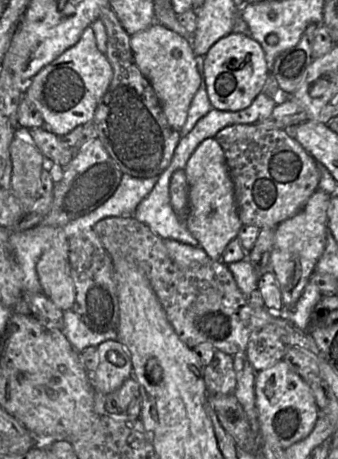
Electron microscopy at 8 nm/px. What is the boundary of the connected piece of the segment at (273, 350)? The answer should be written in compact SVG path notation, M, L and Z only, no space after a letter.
M273 324L255 330L246 347L246 359L258 372L283 359L288 346L281 338L281 330Z

